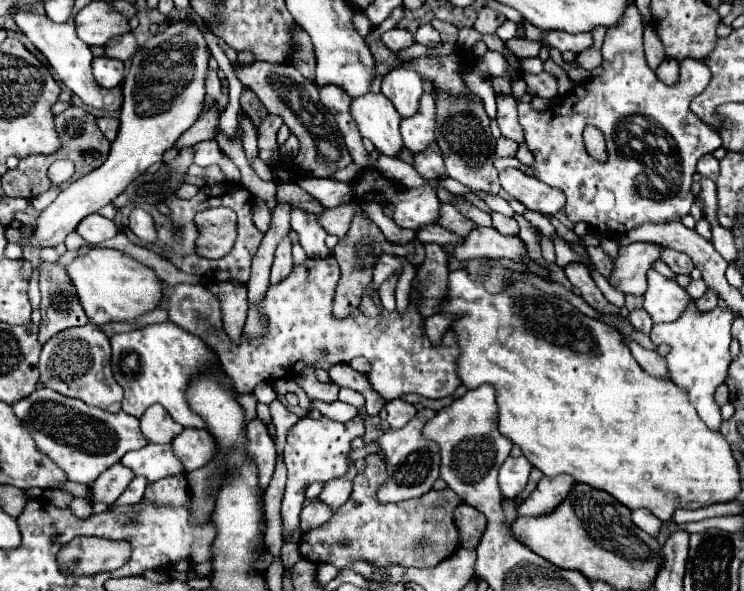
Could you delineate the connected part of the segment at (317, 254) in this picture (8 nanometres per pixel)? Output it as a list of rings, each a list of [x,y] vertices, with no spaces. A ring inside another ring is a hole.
[[[293,210],[291,212],[291,228],[297,230],[299,244],[307,252],[307,258],[325,260],[325,258],[333,256],[331,250],[325,244],[327,232],[317,222],[317,216],[313,216],[309,212],[303,212],[303,210]]]

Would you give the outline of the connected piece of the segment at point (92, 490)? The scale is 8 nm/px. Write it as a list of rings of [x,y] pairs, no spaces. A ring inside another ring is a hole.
[[[115,464],[107,468],[95,482],[89,484],[87,500],[91,504],[105,502],[107,506],[111,506],[123,494],[123,490],[129,486],[131,480],[133,480],[131,470],[123,468],[123,464]]]

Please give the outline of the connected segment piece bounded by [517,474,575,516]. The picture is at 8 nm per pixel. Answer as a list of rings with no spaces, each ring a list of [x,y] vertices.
[[[559,474],[555,478],[541,478],[535,492],[525,500],[525,504],[519,506],[517,514],[519,516],[539,516],[543,512],[551,512],[563,496],[567,496],[567,488],[571,488],[573,478],[567,474]]]

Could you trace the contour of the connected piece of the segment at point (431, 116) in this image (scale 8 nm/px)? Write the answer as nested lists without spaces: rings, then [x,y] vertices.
[[[423,94],[419,100],[417,114],[401,120],[403,144],[411,152],[423,150],[427,144],[431,144],[435,140],[433,126],[435,126],[435,102],[433,102],[431,94]]]

